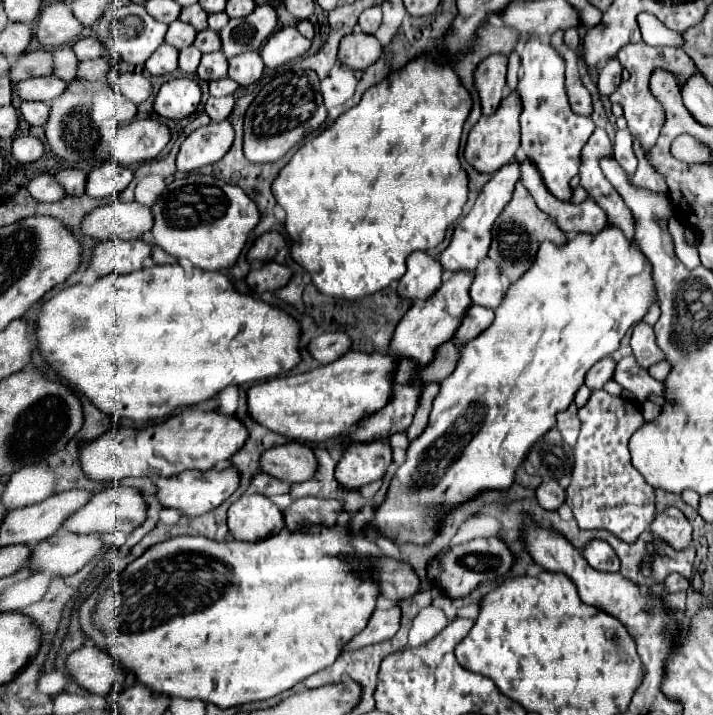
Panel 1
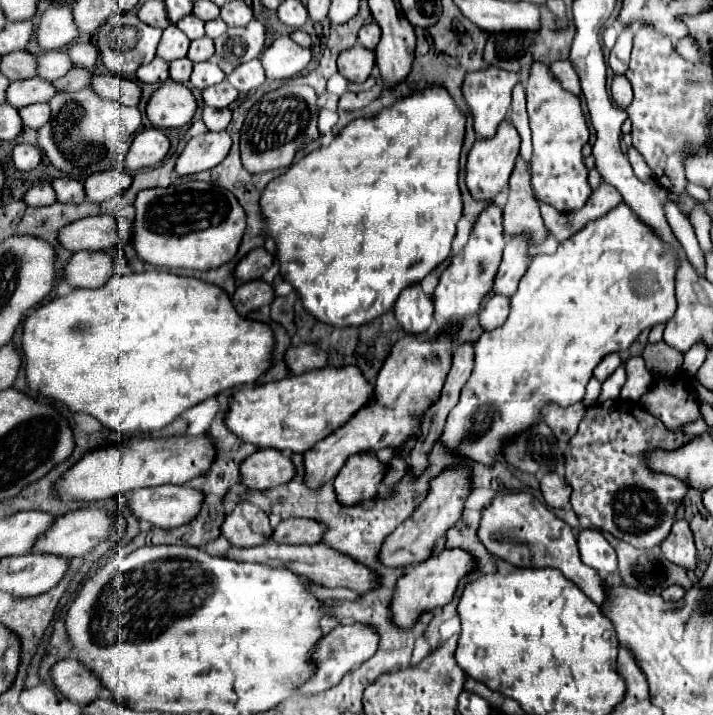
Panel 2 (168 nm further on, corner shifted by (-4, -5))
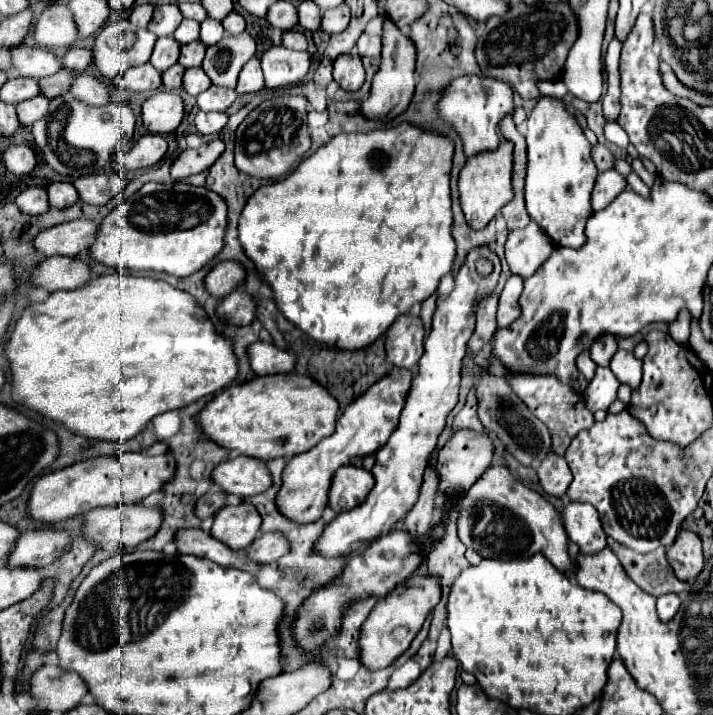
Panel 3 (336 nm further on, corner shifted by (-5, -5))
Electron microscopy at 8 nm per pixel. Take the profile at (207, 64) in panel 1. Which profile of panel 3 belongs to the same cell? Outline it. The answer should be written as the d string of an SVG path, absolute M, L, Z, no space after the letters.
M200 66L186 70L186 74L184 74L184 90L190 96L198 96L200 92L208 90L210 86L212 86L212 82L210 82L210 78L206 76L206 72Z

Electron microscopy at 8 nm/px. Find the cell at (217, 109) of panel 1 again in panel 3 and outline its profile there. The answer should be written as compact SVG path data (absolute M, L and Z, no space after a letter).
M198 112L196 120L194 120L198 132L206 134L206 136L214 136L214 134L222 132L226 122L228 122L228 114L208 114L208 112Z

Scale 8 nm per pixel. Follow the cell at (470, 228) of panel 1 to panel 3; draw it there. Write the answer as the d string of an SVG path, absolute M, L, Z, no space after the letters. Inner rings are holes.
M488 244L476 246L464 258L462 268L454 276L454 290L448 296L438 296L436 310L432 318L432 330L424 342L424 356L420 358L418 376L412 380L412 388L406 398L406 406L400 414L400 424L394 434L388 438L386 446L376 452L376 464L372 474L376 478L374 488L368 498L354 510L346 514L338 514L324 530L318 540L316 550L324 556L340 556L354 554L362 546L370 544L374 538L388 534L394 524L406 516L414 498L418 498L418 486L422 484L422 470L426 468L428 456L436 448L438 436L444 430L446 416L458 402L458 384L460 384L460 364L466 354L466 344L476 326L476 310L478 304L496 288L500 276L500 258ZM476 258L488 258L494 262L494 272L488 278L476 274L474 262Z

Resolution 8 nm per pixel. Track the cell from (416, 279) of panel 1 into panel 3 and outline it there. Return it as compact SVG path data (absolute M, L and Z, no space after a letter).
M406 312L386 332L388 362L398 368L414 368L424 354L424 324L422 318Z

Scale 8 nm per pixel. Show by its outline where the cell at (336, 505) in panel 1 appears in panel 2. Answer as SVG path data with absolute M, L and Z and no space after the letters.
M289 518L289 520L281 520L271 534L271 540L279 542L279 544L319 544L321 542L321 534L323 534L323 526L315 520L307 520L307 518Z

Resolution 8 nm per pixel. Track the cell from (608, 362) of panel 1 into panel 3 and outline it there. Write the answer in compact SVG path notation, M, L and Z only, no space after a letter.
M604 338L602 342L594 344L594 350L590 350L590 358L596 362L596 366L606 366L608 368L616 350L618 350L616 338Z

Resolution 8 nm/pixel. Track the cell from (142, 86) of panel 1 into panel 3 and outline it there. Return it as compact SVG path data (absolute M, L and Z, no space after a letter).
M78 74L74 78L74 86L70 88L70 94L90 106L106 106L110 102L108 86L88 74Z

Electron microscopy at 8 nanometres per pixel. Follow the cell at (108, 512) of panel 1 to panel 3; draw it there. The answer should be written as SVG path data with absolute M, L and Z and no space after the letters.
M46 528L46 530L28 530L20 534L14 550L10 552L10 566L34 566L44 568L66 554L72 538L68 530Z

